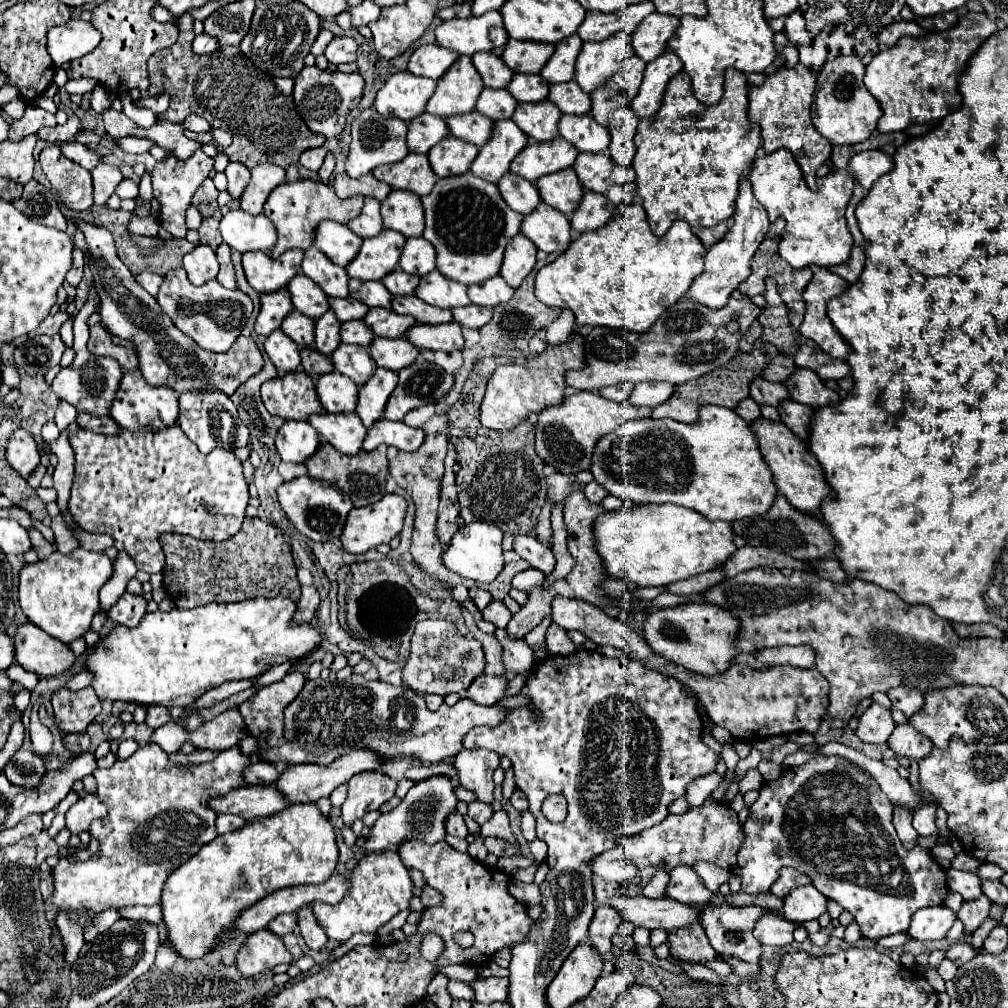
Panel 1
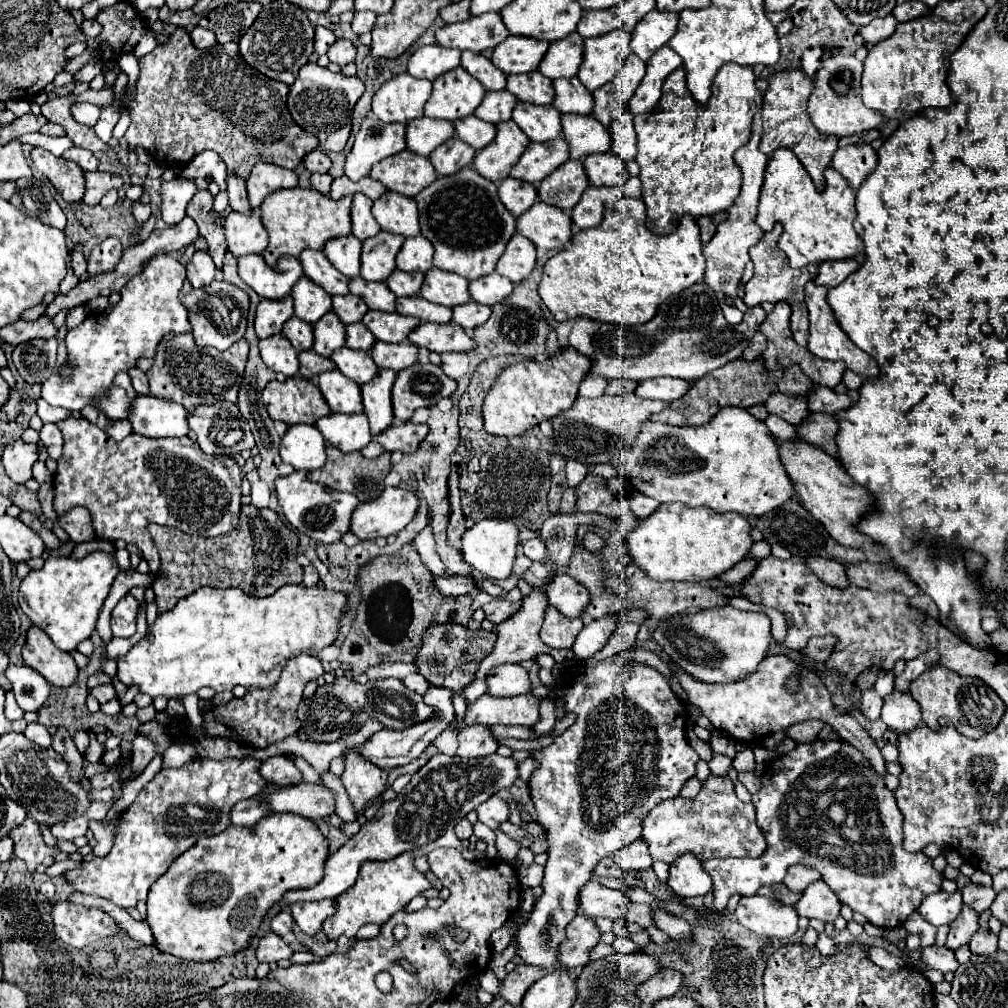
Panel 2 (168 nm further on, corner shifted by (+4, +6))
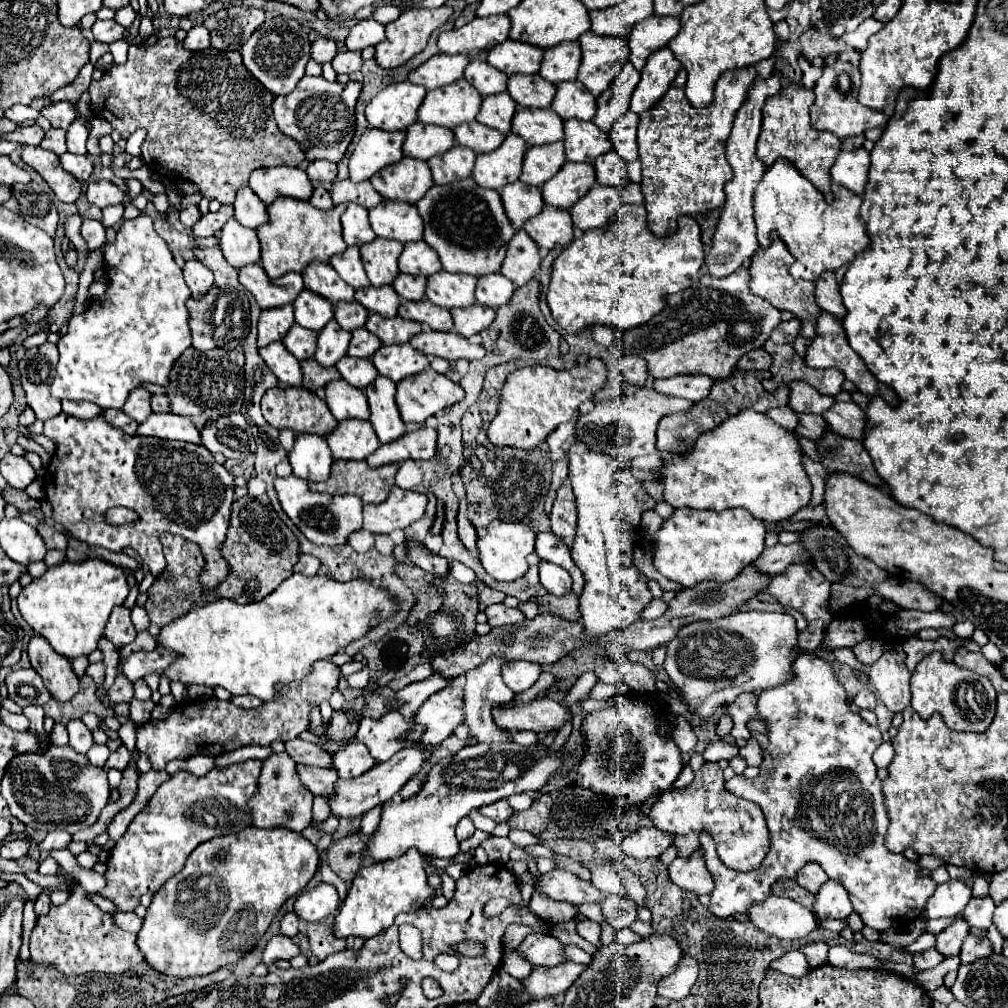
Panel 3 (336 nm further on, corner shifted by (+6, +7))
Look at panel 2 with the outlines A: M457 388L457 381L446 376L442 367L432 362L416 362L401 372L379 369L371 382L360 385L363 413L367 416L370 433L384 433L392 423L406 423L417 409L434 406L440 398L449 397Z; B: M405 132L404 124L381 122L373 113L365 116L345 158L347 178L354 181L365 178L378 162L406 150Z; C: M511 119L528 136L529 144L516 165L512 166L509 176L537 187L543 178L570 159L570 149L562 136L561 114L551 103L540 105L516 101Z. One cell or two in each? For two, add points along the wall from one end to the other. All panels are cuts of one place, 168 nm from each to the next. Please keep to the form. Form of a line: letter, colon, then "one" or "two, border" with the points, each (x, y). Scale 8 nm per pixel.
A: two, border (397, 373), (390, 391), (390, 406), (394, 421)
B: one
C: two, border (561, 136), (540, 142), (529, 141)

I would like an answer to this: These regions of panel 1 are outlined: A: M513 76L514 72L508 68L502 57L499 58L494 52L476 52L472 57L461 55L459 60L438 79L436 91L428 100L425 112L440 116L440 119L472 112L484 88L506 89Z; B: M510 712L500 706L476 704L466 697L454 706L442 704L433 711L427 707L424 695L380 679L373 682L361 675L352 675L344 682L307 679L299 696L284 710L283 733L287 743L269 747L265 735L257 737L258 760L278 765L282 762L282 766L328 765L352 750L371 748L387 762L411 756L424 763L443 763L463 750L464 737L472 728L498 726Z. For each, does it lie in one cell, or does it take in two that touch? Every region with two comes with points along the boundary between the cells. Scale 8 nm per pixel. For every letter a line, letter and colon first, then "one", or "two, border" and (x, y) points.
A: two, border (471, 57), (473, 67), (485, 87)
B: one

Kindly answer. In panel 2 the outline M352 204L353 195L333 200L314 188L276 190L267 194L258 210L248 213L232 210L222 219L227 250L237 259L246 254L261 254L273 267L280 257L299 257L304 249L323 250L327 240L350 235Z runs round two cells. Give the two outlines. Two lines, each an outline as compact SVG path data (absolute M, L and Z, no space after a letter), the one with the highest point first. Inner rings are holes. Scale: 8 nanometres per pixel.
M292 187L279 189L267 194L259 206L262 225L268 232L268 247L262 257L270 266L275 267L280 257L299 257L304 249L323 250L327 240L334 237L347 237L351 233L351 209L353 195L333 200L314 188Z
M251 209L248 213L230 212L222 219L225 240L229 253L237 259L246 254L263 254L268 247L268 232L262 225L259 211Z

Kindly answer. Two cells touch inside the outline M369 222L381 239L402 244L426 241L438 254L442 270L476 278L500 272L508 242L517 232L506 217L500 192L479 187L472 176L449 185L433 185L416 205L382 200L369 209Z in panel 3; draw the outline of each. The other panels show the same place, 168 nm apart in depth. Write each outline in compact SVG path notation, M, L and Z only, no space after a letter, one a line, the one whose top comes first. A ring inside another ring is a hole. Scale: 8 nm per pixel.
M471 176L449 185L433 185L416 203L416 208L425 226L423 240L438 254L442 270L454 274L473 275L476 278L500 272L508 242L516 234L517 229L514 229L506 217L499 191L479 187Z
M382 200L379 205L369 209L369 222L374 234L381 239L402 244L423 240L425 226L416 205Z

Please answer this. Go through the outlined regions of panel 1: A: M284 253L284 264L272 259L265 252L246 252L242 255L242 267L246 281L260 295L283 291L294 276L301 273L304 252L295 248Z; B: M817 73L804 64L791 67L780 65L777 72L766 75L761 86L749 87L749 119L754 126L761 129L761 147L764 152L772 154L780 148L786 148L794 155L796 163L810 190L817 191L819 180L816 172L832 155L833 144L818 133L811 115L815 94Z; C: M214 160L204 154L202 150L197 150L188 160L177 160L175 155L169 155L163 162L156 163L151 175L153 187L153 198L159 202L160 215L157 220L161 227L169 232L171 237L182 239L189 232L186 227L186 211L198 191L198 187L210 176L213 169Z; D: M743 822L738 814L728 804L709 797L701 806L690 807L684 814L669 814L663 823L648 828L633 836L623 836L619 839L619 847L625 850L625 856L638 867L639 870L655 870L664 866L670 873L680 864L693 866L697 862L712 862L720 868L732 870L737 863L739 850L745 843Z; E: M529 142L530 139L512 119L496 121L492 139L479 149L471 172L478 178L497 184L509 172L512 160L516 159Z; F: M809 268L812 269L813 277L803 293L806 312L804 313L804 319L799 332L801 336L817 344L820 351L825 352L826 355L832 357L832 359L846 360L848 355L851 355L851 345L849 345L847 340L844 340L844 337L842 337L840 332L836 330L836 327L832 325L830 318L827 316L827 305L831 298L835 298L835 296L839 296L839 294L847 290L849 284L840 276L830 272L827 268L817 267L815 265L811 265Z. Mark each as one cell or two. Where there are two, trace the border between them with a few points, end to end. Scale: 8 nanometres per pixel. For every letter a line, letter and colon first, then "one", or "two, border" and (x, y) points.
A: one
B: one
C: one
D: one
E: one
F: one

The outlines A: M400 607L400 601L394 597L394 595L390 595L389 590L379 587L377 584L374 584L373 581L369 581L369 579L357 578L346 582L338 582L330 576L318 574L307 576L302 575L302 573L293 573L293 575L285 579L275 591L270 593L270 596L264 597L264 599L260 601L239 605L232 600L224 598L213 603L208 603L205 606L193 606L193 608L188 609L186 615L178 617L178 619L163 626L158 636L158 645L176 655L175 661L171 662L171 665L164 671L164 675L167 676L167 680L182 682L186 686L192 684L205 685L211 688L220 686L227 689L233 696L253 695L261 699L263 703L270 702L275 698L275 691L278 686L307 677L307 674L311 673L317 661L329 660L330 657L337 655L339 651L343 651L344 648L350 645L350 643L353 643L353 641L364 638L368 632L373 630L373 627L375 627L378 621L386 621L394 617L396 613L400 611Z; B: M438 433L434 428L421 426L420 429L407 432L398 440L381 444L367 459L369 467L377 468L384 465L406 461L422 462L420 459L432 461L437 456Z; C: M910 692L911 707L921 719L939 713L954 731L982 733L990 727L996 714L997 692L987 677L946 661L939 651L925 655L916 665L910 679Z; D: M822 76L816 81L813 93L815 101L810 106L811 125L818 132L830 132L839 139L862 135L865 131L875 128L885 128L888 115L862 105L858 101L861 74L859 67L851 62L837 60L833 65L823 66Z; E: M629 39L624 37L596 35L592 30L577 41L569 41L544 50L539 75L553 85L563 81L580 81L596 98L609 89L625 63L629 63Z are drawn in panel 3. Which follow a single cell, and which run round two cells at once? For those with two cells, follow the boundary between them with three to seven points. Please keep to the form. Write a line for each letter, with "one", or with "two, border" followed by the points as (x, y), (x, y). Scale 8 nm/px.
A: one
B: one
C: one
D: one
E: two, border (577, 39), (580, 48), (580, 64), (576, 74), (577, 79)

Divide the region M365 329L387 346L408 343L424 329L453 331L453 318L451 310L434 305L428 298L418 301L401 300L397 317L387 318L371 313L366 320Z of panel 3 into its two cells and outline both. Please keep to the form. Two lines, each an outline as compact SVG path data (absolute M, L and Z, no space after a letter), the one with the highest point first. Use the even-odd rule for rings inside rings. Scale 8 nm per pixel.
M428 298L418 301L401 300L397 316L421 323L424 329L441 332L453 331L451 310L434 305Z
M371 313L365 323L365 329L378 337L383 345L394 345L410 342L410 339L424 330L421 323L402 319L402 317L387 318L377 313Z

